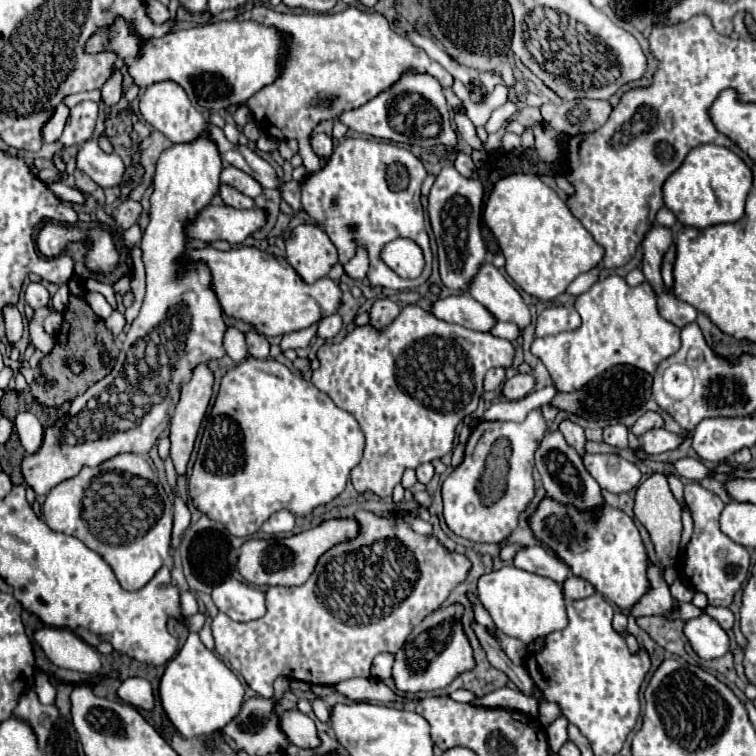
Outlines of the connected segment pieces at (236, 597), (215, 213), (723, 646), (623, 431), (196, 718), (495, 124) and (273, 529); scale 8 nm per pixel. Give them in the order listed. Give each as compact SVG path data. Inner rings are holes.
M228 578L212 590L212 600L220 612L228 614L234 622L258 620L266 612L264 592L244 582Z
M208 206L186 226L186 232L202 242L226 240L230 244L242 244L250 234L258 232L266 220L268 212L262 208L238 210L232 206Z
M706 614L688 620L684 634L688 636L694 652L704 660L722 658L726 652L730 652L730 638L726 630Z
M612 424L604 428L604 442L616 450L628 448L628 428L622 424Z
M190 634L182 650L166 664L158 690L170 722L186 738L208 736L222 730L240 712L244 702L244 686L238 676L200 642L198 634Z
M506 102L502 108L496 108L496 110L492 112L488 124L486 124L488 134L500 130L500 126L502 126L502 124L504 124L504 122L514 114L514 112L516 112L516 104L512 104L512 102Z
M280 510L272 514L262 526L266 534L284 534L284 532L292 532L292 528L294 528L294 516L288 510Z

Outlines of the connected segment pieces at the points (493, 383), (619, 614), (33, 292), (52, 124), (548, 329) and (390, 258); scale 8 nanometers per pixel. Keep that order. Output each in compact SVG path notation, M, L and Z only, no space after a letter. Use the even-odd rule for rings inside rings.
M492 368L486 378L484 378L484 390L490 392L490 390L498 390L506 380L506 370L504 368Z
M611 603L612 607L614 608L614 617L612 621L612 625L614 630L620 634L620 636L624 636L624 633L627 629L627 614L623 610L619 610L619 608L614 604Z
M32 282L26 288L26 302L30 304L30 308L36 310L36 308L42 308L42 306L46 306L50 302L50 294L48 294L48 290L42 284Z
M60 104L60 106L56 108L54 116L46 122L46 126L44 126L44 130L42 130L42 134L44 134L44 140L46 140L46 142L56 142L56 140L60 138L60 134L62 134L62 130L64 130L64 124L66 124L68 114L70 114L70 108L68 108L66 104Z
M552 306L538 314L536 320L536 336L550 336L558 332L570 332L580 326L580 314L574 308Z
M396 238L382 248L380 258L402 278L418 278L424 268L422 248L408 238Z

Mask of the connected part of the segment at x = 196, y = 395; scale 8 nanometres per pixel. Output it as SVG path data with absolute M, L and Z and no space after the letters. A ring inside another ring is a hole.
M198 364L194 370L192 370L192 378L188 384L184 384L182 392L180 392L180 402L176 404L176 412L170 420L170 442L172 442L172 460L174 460L174 466L176 466L176 474L178 476L184 476L186 474L186 464L188 464L188 458L190 458L190 452L194 448L194 440L196 440L196 434L200 430L200 422L206 414L206 408L208 408L208 402L210 402L210 396L212 396L212 384L214 384L214 374L210 372L208 364Z

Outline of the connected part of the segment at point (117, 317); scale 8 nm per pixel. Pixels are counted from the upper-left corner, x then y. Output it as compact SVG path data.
M114 310L114 312L112 312L112 316L106 320L106 324L108 324L108 328L112 330L112 334L120 334L120 332L122 332L122 328L126 326L126 316L124 316L122 312Z

